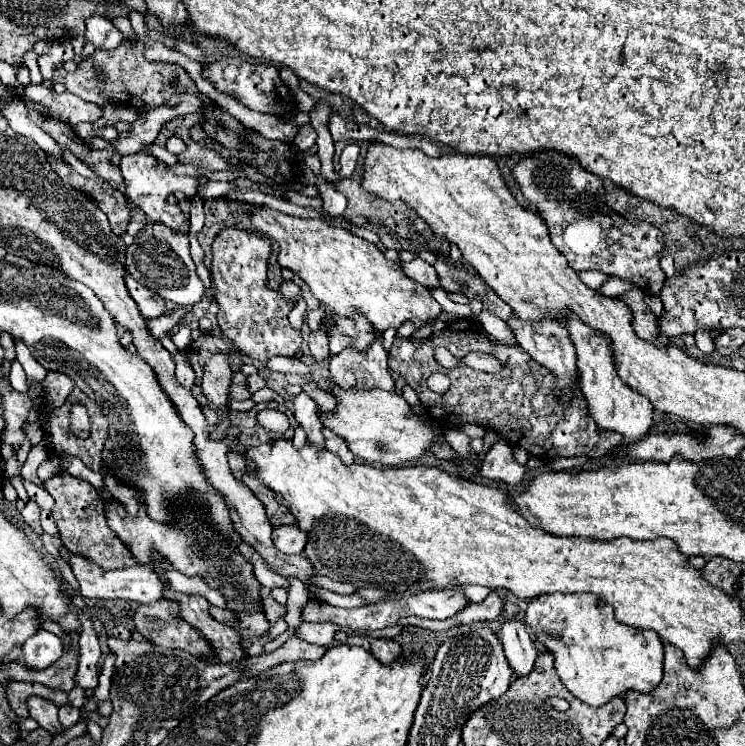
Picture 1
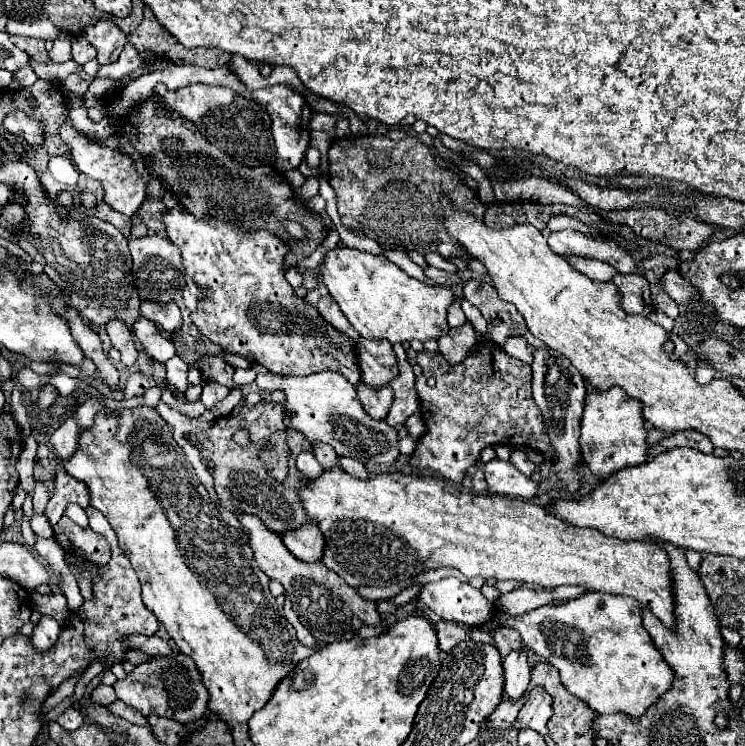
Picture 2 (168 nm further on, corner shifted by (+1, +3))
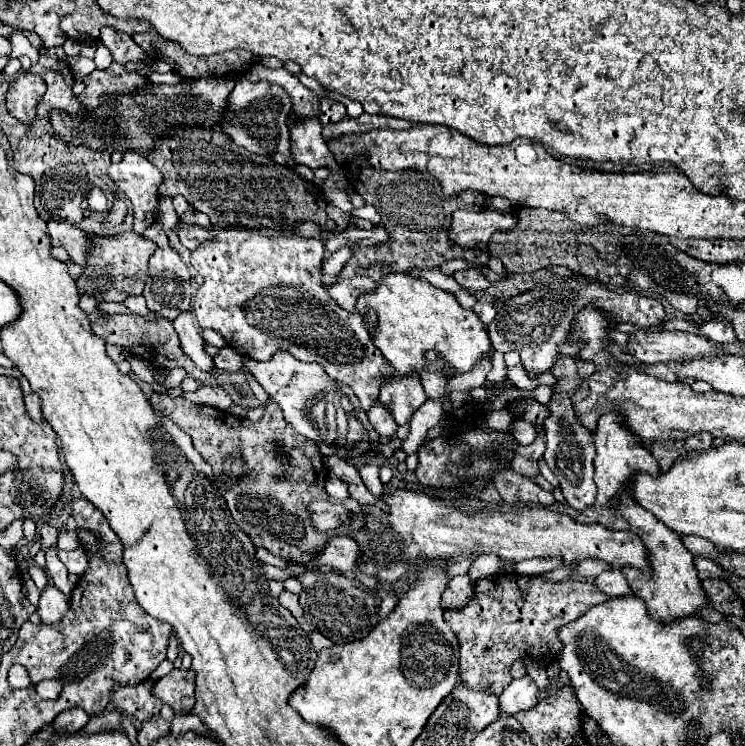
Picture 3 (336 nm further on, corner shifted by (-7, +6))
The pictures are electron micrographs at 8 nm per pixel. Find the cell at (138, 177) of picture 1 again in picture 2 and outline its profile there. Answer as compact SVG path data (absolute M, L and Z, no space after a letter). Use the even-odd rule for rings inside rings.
M178 205L173 209L165 209L161 221L167 229L167 237L181 247L183 251L183 265L187 275L199 283L203 289L213 289L211 299L201 299L197 303L197 311L191 313L193 323L213 343L221 345L227 353L237 353L251 363L259 363L267 367L273 373L281 375L305 375L305 373L317 373L317 371L337 371L341 373L349 383L357 385L361 381L361 371L355 365L355 353L353 353L353 339L345 333L335 331L325 323L317 309L309 305L305 299L297 297L293 287L285 281L283 271L283 257L287 253L287 245L267 233L267 231L247 231L239 227L237 223L223 223L214 217L195 217L185 208L181 210Z

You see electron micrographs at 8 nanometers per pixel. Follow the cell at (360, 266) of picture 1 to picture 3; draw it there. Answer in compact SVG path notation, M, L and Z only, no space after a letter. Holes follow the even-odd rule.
M389 274L379 282L375 292L367 292L357 300L357 310L361 314L365 314L367 306L375 308L379 316L373 342L401 376L425 372L429 366L425 354L429 350L443 358L441 374L445 378L471 372L477 362L489 358L493 352L485 324L477 318L477 314L465 310L451 292L435 288L423 278Z

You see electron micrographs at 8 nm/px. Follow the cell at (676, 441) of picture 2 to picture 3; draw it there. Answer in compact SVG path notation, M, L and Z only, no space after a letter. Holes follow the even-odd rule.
M701 432L701 436L691 436L689 440L685 440L685 448L687 448L687 452L709 450L711 442L713 442L713 436L709 436L709 432Z

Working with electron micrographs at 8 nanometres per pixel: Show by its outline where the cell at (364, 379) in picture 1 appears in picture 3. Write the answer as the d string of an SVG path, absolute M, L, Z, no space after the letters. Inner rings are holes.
M379 402L373 406L373 410L371 410L371 412L367 412L367 416L369 416L369 422L371 422L371 426L375 428L375 432L379 434L379 438L381 438L381 440L389 442L389 440L393 440L393 438L395 438L393 434L397 432L397 424L395 424L393 416L389 414L389 410L381 408L381 404L379 404Z

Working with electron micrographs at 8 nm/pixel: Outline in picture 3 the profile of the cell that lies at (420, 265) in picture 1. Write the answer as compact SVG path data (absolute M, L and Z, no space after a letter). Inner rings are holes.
M475 268L471 270L463 270L463 272L455 272L453 278L463 286L463 288L469 288L469 290L487 290L491 286L491 282Z

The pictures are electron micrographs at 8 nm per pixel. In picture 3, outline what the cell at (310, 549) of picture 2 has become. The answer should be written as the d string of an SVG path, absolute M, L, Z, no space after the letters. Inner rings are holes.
M333 538L325 550L315 556L315 564L327 564L331 568L337 568L341 572L357 570L357 564L361 564L361 552L357 550L357 542L353 538Z

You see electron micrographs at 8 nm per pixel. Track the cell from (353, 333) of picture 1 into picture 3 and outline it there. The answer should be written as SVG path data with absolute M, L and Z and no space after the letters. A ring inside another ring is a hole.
M401 376L393 378L381 386L379 402L393 414L399 426L407 424L411 416L419 410L423 402L427 402L427 394L417 376Z

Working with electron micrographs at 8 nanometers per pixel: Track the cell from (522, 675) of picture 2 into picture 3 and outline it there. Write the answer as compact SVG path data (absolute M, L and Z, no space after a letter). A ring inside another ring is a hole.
M531 676L513 680L505 688L505 692L499 696L499 708L501 708L501 712L505 712L509 716L523 712L523 710L529 710L539 702L537 692L539 692L537 684Z

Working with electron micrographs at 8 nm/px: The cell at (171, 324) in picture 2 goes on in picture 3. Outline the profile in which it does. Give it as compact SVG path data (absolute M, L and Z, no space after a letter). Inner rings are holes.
M183 312L177 320L173 320L173 326L175 326L175 332L179 334L181 350L195 362L195 366L203 372L215 370L213 358L205 352L205 340L199 334L199 326L197 326L193 314Z

